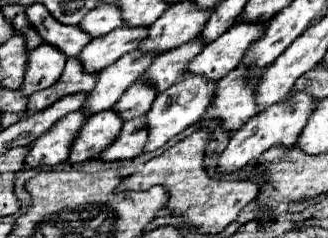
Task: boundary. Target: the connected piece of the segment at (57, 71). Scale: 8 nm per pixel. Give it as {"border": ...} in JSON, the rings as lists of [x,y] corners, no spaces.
{"border":[[[41,43],[37,49],[33,49],[27,61],[27,77],[21,85],[23,93],[31,95],[35,91],[51,87],[61,77],[65,61],[67,55],[53,45]]]}

